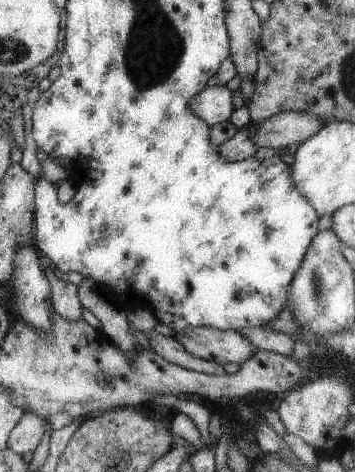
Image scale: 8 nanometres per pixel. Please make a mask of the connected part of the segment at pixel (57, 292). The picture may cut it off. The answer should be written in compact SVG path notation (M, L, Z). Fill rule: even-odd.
M55 266L44 268L44 273L50 284L54 311L70 321L83 319L83 306L78 297L78 288L70 281L59 278Z

